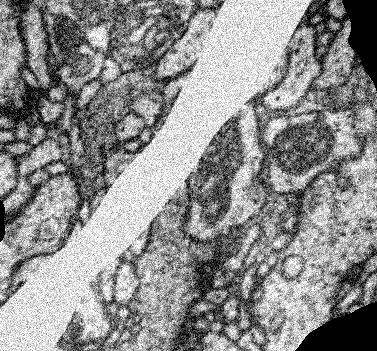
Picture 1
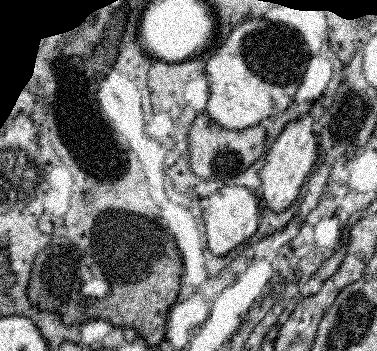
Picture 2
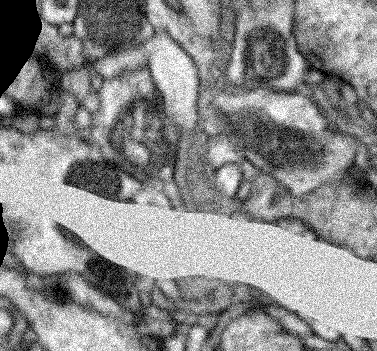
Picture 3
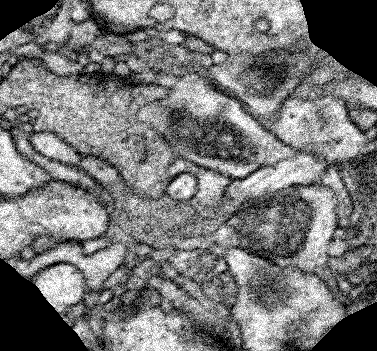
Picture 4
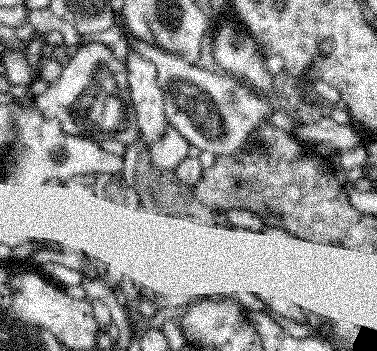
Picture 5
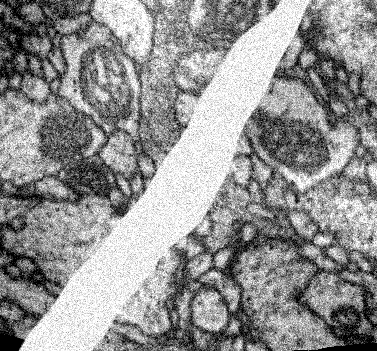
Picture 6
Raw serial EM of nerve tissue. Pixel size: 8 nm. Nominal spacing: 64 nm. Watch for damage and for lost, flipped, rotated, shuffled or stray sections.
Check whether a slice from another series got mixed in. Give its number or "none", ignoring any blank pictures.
2

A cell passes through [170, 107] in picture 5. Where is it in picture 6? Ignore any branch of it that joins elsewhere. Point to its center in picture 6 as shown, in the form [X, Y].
[288, 126]

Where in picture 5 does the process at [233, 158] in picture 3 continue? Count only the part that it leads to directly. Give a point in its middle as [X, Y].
[165, 155]

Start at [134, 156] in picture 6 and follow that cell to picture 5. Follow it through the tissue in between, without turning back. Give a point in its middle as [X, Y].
[115, 198]

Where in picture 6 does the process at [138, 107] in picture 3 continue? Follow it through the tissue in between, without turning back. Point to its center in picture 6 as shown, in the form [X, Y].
[88, 86]

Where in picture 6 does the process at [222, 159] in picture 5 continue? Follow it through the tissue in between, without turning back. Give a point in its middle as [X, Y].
[349, 209]

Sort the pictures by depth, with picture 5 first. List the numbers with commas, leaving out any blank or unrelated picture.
5, 4, 1, 3, 6

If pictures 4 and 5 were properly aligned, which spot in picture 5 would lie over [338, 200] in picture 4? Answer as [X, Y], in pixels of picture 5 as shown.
[91, 45]

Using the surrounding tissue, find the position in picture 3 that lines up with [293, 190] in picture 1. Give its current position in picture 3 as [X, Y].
[303, 73]

